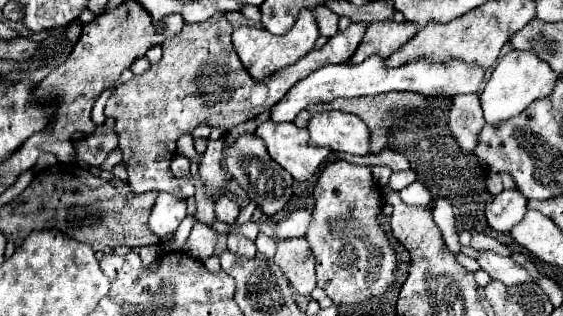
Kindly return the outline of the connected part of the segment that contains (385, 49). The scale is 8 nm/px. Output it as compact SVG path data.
M373 23L367 27L365 37L361 39L359 47L355 49L353 57L347 61L351 65L365 61L371 55L379 55L383 59L387 59L391 53L395 53L401 45L405 45L405 41L409 41L413 35L417 33L417 25L415 23Z

